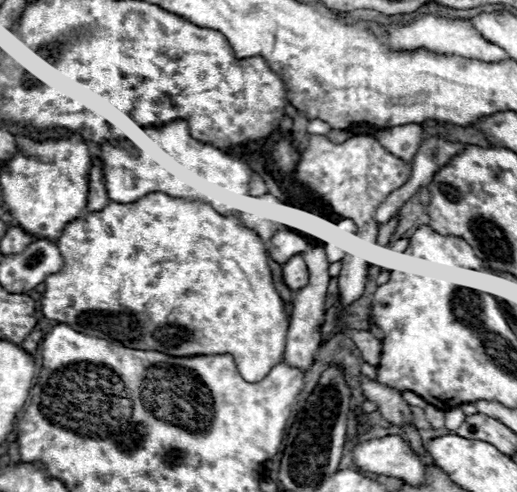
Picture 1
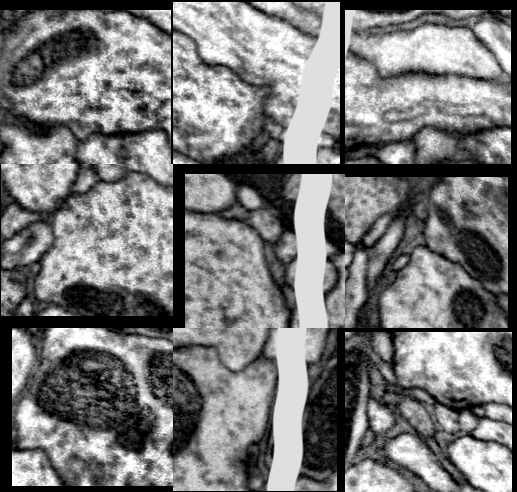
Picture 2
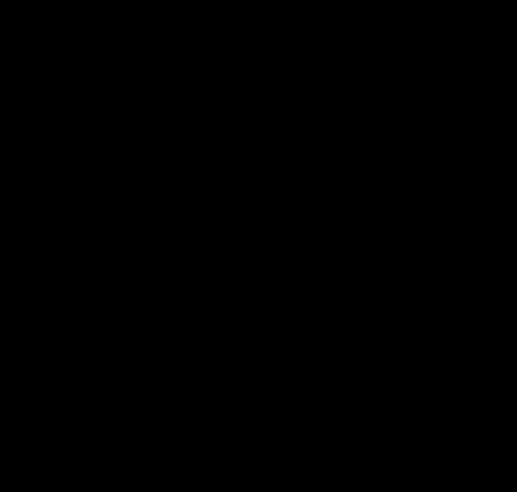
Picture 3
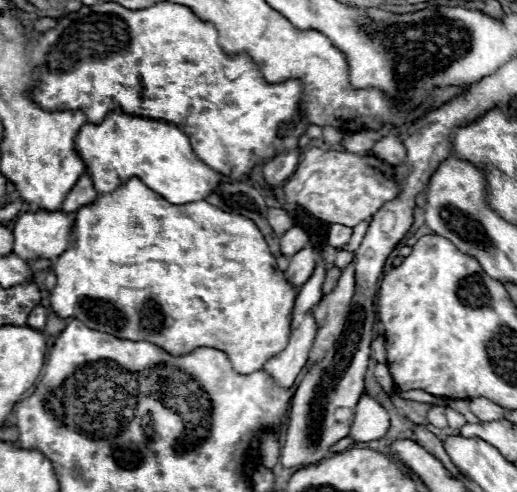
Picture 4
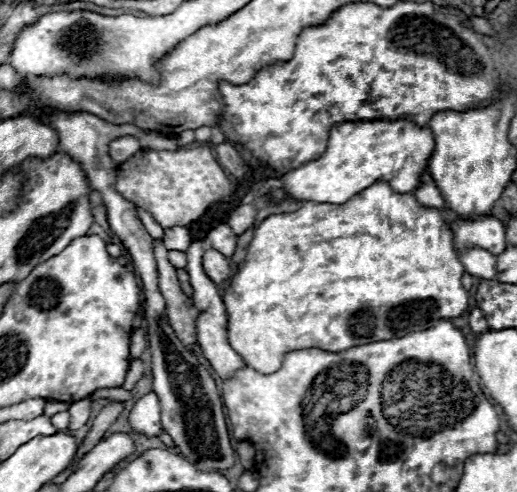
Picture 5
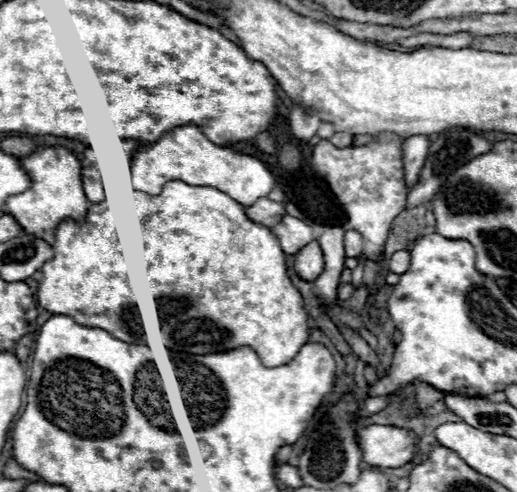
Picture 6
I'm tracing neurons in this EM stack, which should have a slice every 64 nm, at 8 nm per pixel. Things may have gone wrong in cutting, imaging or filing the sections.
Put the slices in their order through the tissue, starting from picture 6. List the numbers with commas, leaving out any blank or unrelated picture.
6, 1, 2, 5, 4

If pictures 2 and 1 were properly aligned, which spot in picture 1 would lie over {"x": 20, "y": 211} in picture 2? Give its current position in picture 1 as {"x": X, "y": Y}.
{"x": 24, "y": 234}

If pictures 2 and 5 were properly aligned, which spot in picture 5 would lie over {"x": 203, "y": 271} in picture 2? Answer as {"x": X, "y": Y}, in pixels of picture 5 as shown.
{"x": 311, "y": 263}

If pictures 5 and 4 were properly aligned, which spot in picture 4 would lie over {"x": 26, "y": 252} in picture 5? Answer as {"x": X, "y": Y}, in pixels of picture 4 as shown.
{"x": 490, "y": 252}

